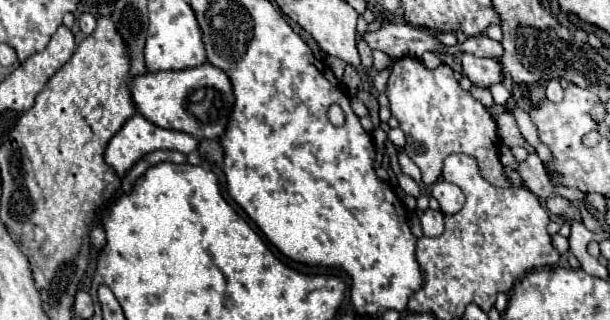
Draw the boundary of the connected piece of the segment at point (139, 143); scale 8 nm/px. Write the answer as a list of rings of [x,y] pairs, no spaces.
[[[133,114],[125,124],[123,128],[111,138],[111,142],[107,144],[107,150],[105,150],[105,162],[115,168],[115,172],[119,176],[123,176],[139,158],[143,158],[145,154],[153,152],[153,150],[177,150],[177,152],[183,152],[183,154],[189,154],[197,148],[197,140],[185,132],[175,132],[175,130],[165,130],[165,128],[159,128],[151,122],[147,122],[141,114]]]

